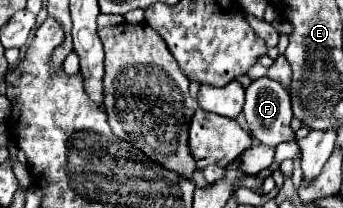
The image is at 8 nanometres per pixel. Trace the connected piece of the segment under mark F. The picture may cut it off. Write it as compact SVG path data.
M262 77L252 81L252 85L246 89L246 103L244 103L244 117L248 123L248 131L250 135L262 143L262 145L270 145L276 147L284 141L294 141L294 131L290 127L292 121L292 107L290 107L290 95L288 91L282 89L280 83Z

